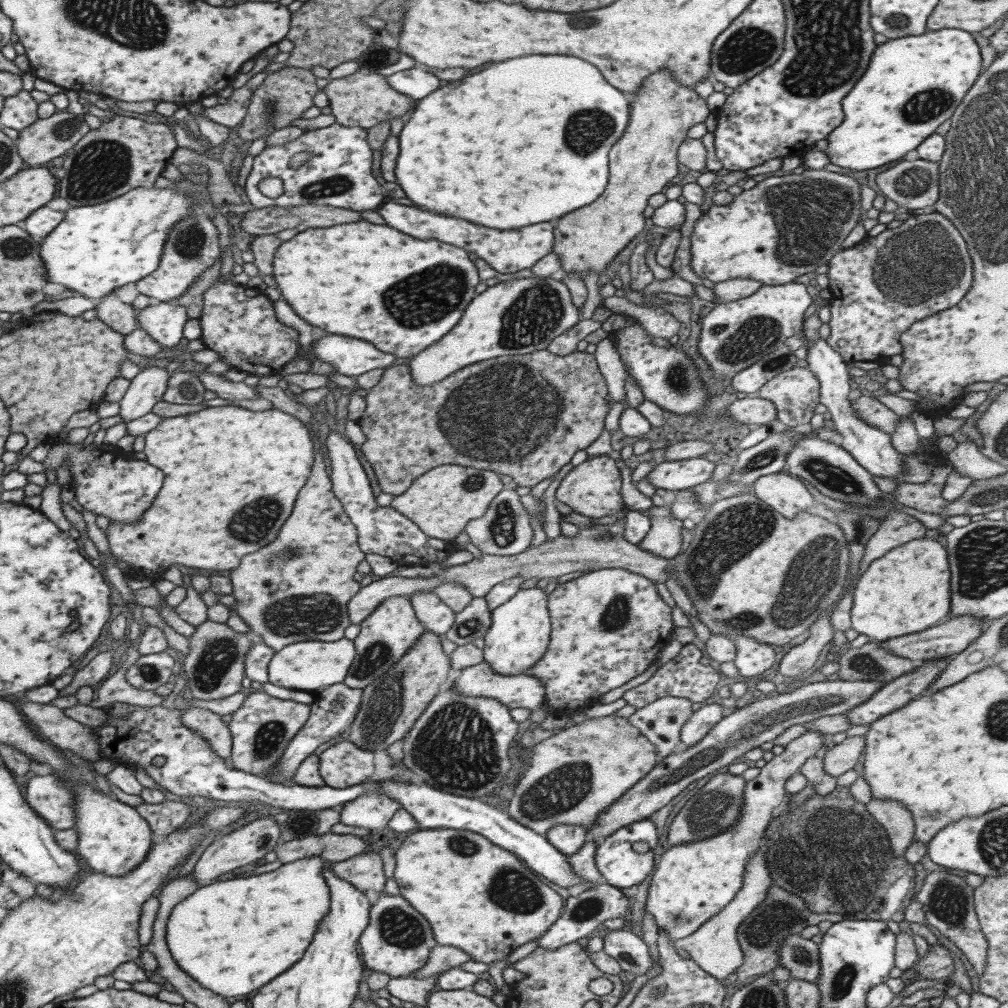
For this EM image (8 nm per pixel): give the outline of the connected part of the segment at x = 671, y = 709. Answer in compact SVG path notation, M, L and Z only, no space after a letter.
M663 696L653 702L635 709L626 719L631 726L639 732L655 747L659 758L666 757L673 752L685 750L679 738L680 728L683 723L691 716L691 702L683 697Z

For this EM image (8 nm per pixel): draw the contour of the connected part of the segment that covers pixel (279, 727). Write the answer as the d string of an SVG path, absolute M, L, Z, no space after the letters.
M253 690L239 708L231 713L231 719L226 724L231 737L229 765L235 770L265 778L277 765L287 743L305 724L309 713L308 704L282 700L262 690Z

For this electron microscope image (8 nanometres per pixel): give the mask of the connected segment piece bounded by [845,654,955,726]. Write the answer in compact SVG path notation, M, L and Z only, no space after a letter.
M952 654L952 656L948 656L948 658L932 658L931 660L923 660L922 663L915 670L912 670L912 672L906 672L905 674L901 674L897 678L886 682L883 686L879 687L869 698L867 698L867 700L861 701L857 706L850 708L847 712L845 712L846 719L848 720L848 722L850 722L850 724L853 724L855 726L857 726L857 724L869 724L870 722L873 722L874 720L877 720L878 718L881 718L882 716L885 716L890 712L893 712L893 710L901 708L904 704L907 704L911 699L923 694L923 692L927 690L928 686L938 677L938 674L942 671L942 668L947 664L947 662L949 662L949 658L954 656L955 654Z

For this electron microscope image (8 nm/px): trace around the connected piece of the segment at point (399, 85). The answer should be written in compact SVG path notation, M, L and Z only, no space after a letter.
M416 64L409 70L401 70L387 76L387 85L395 92L400 92L417 101L433 92L439 86L439 79L429 73L429 68Z

